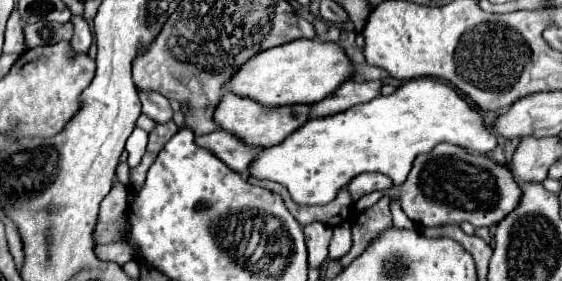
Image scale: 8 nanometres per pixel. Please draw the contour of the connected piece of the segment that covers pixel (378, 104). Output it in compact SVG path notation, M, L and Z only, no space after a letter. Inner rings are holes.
M430 77L412 79L388 97L376 97L342 113L306 121L282 143L256 153L246 175L282 183L298 205L326 205L364 171L388 175L394 187L402 185L412 161L442 141L484 155L498 145L482 117L456 89Z

